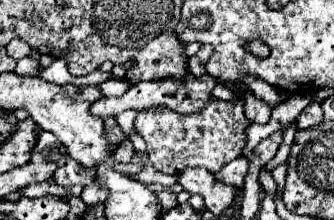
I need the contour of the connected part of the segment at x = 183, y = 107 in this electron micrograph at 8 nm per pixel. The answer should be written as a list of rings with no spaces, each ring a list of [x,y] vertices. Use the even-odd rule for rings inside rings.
[[[204,74],[202,78],[194,78],[194,76],[186,76],[184,82],[168,78],[168,80],[154,80],[154,82],[140,82],[140,84],[132,84],[128,88],[128,92],[124,92],[122,96],[110,96],[110,98],[100,98],[92,104],[90,112],[100,116],[100,118],[108,118],[108,116],[118,116],[124,110],[148,110],[148,108],[168,108],[174,110],[178,114],[196,114],[200,112],[210,100],[212,100],[212,90],[214,90],[214,78]]]

